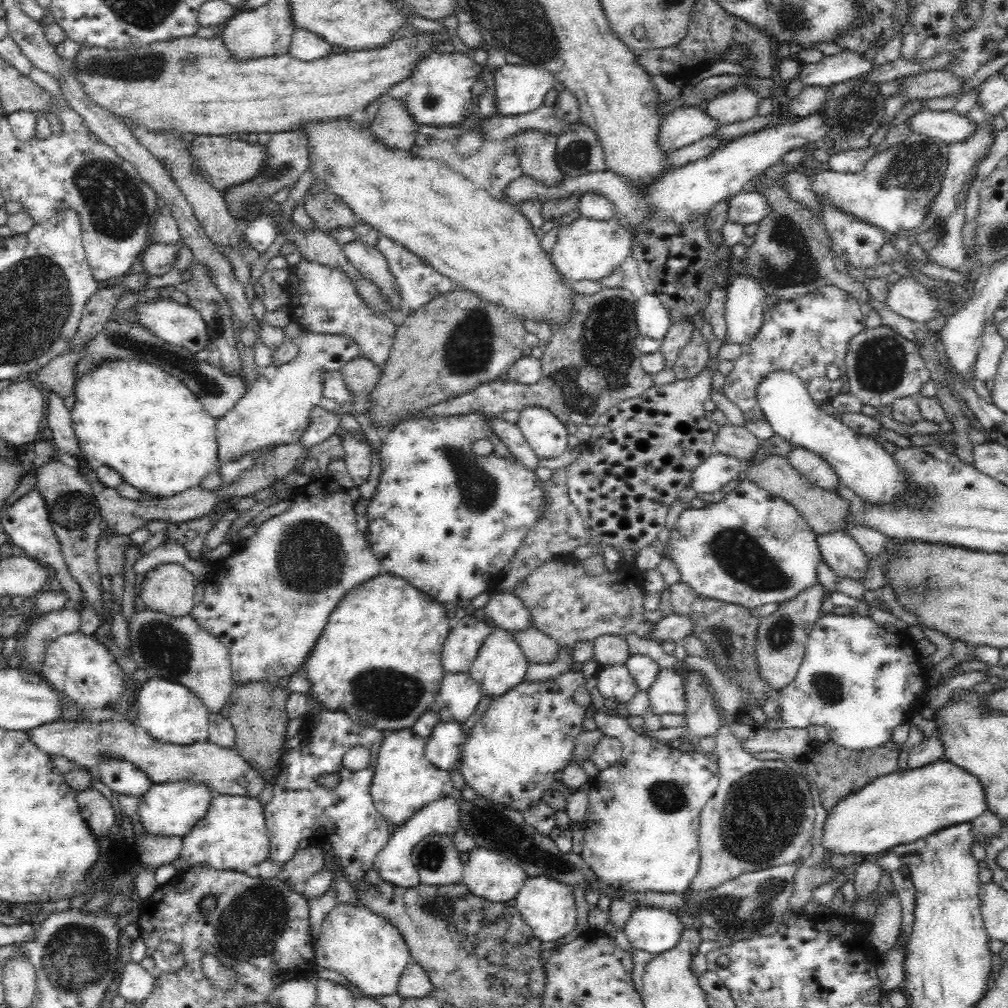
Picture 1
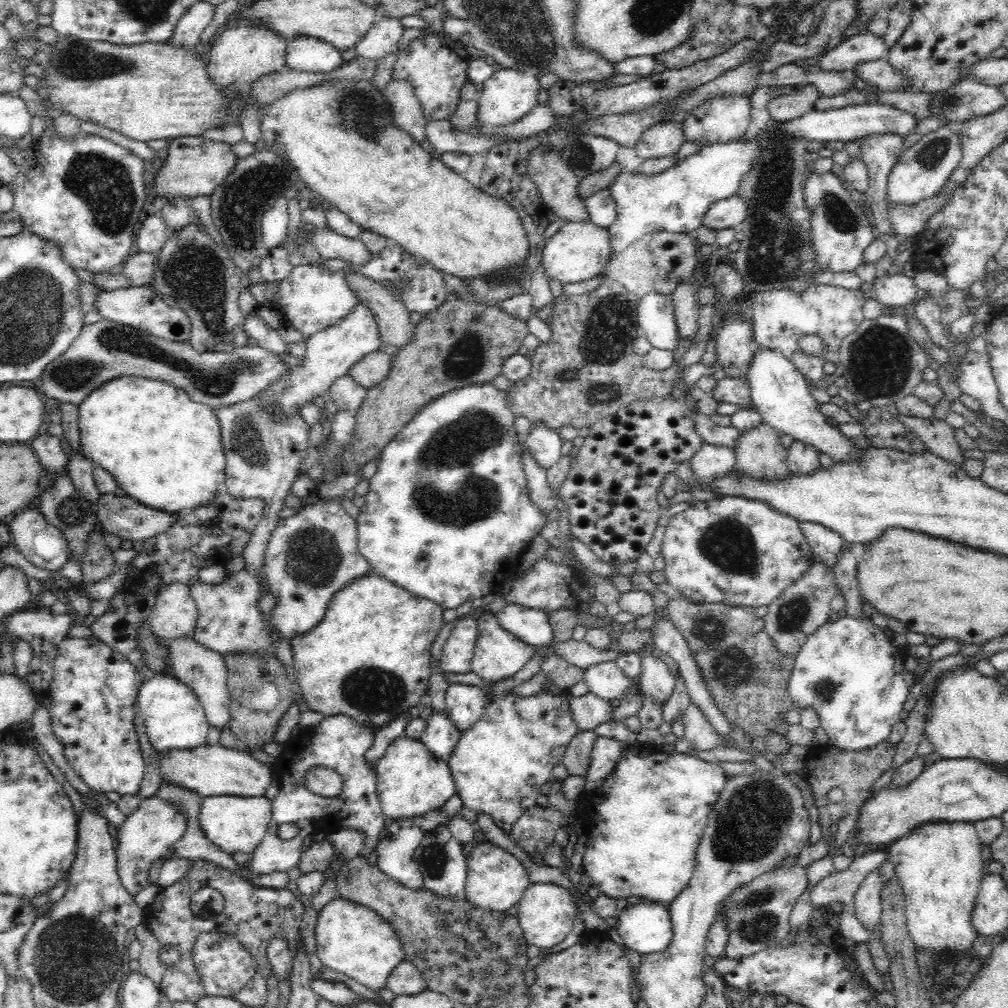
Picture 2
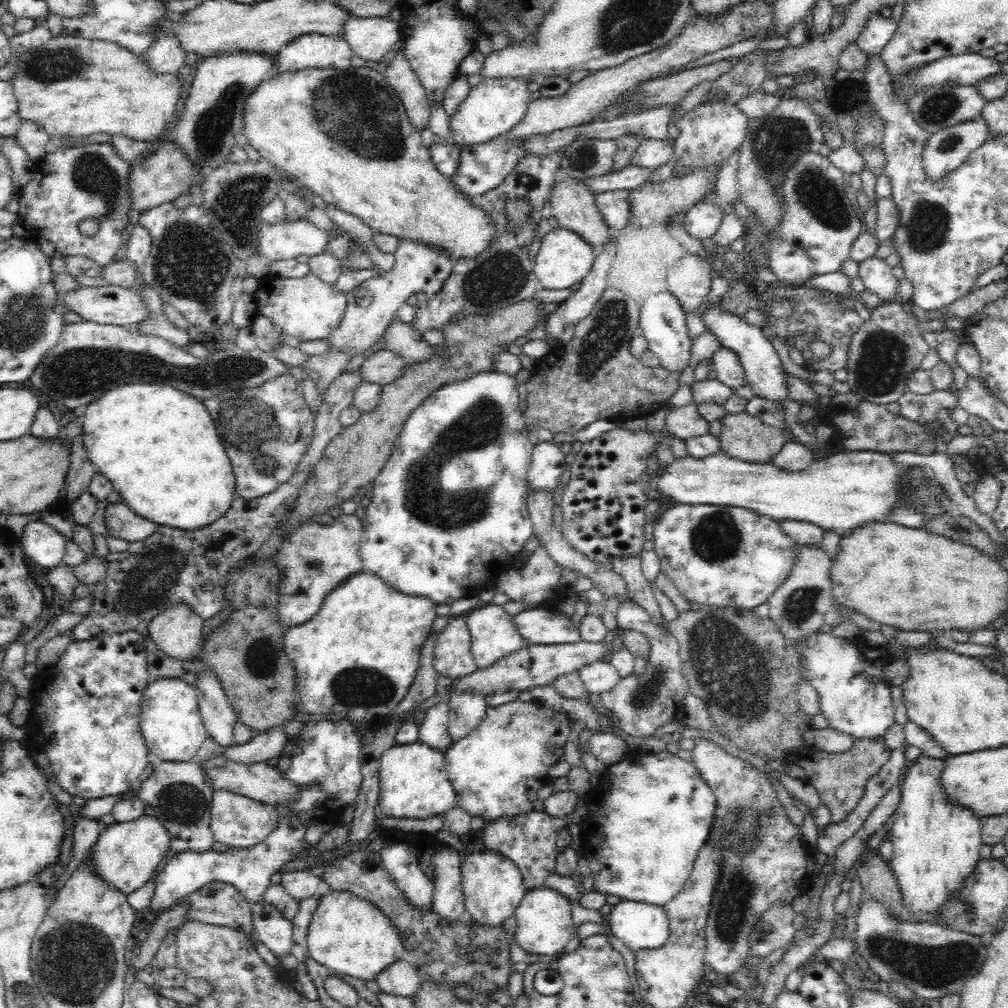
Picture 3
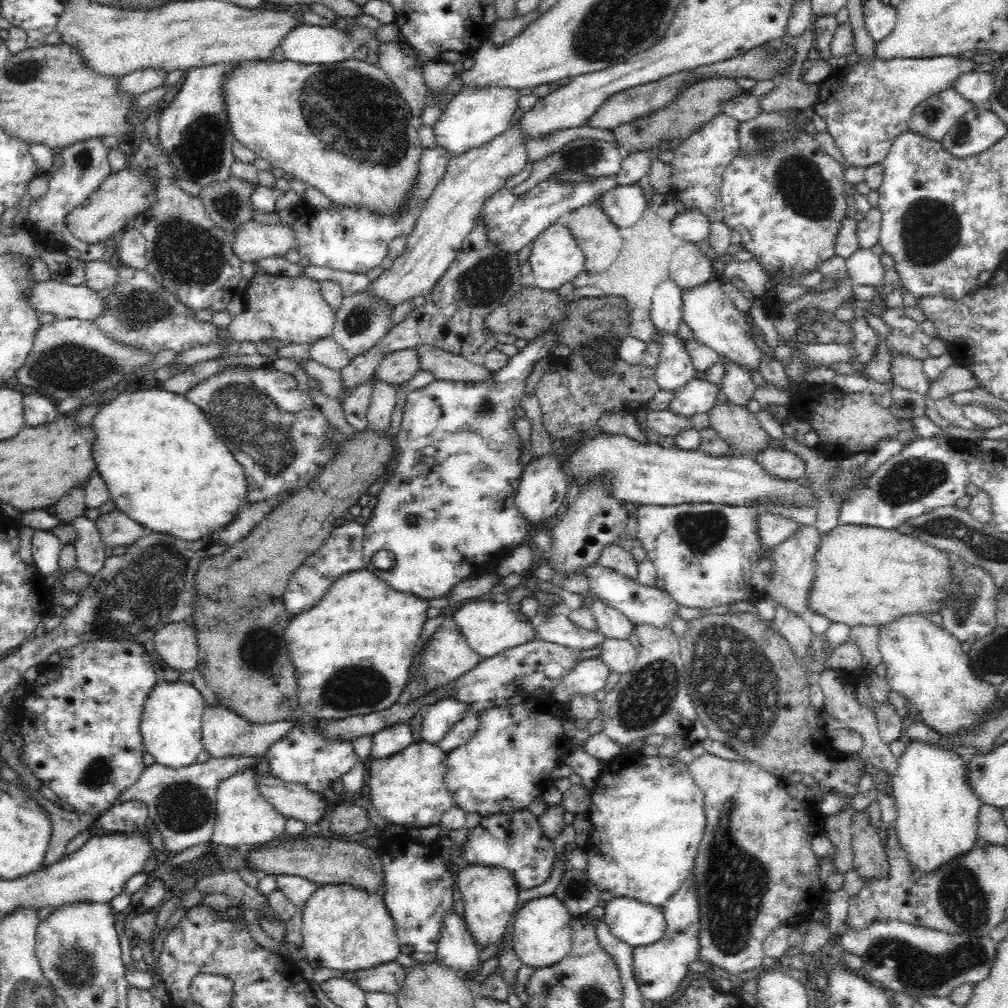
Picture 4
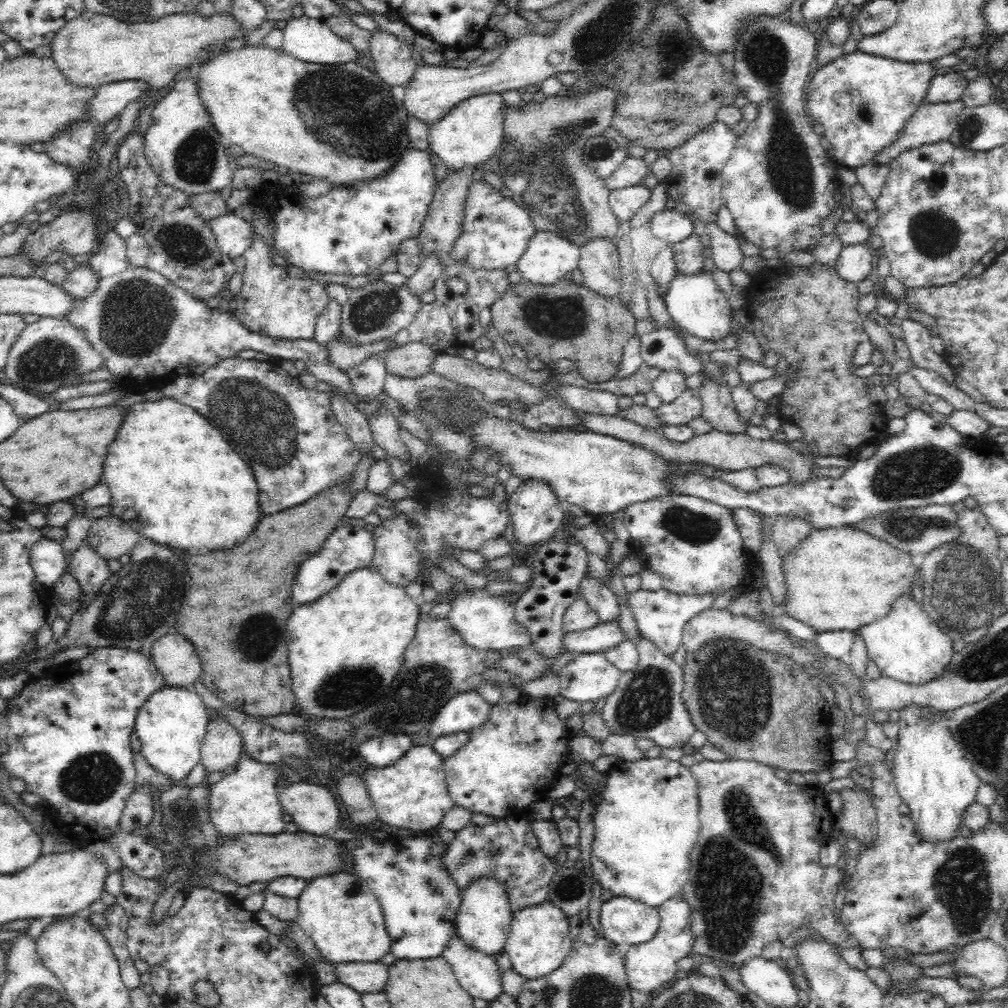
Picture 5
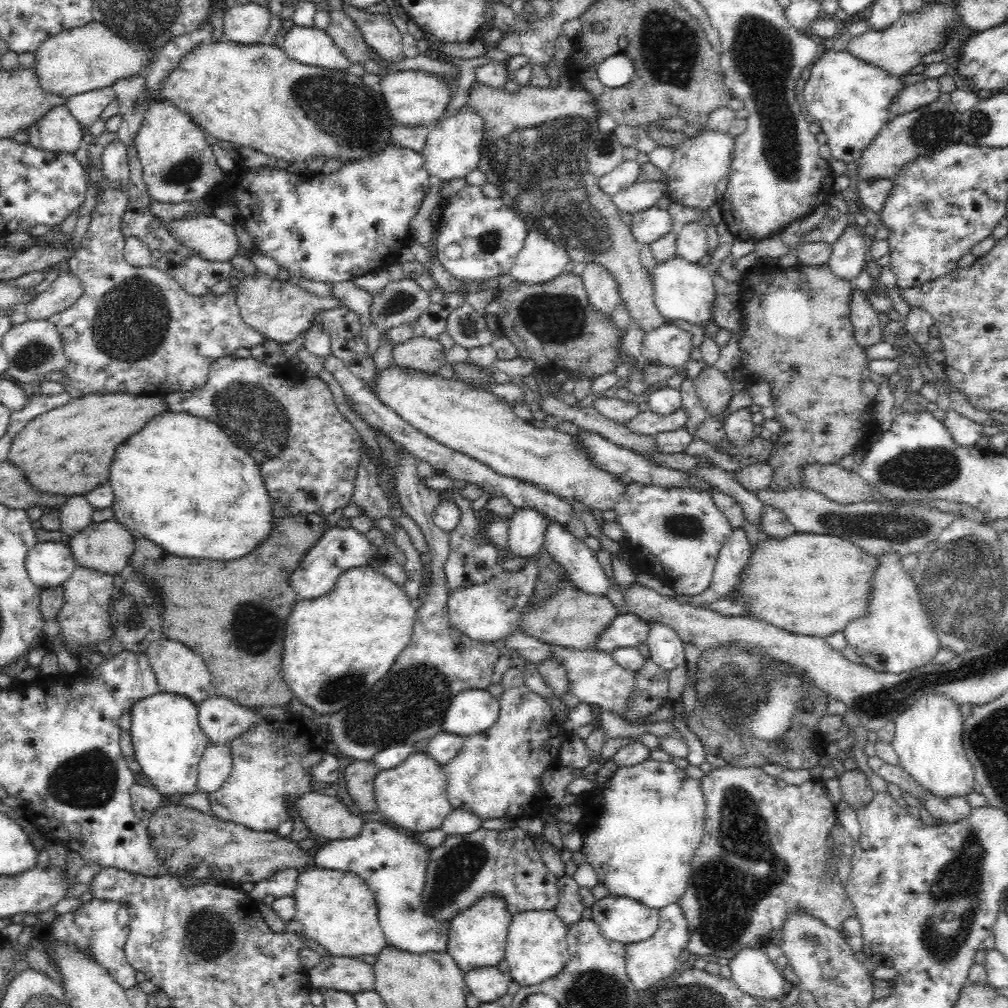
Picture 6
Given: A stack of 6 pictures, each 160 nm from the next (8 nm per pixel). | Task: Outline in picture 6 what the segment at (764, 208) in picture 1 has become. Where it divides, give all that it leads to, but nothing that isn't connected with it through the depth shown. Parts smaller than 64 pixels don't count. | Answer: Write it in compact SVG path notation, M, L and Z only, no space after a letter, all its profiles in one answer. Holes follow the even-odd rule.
M654 205L632 214L629 229L636 242L641 246L658 240L664 232L672 230L673 225L672 218L666 209L660 209Z

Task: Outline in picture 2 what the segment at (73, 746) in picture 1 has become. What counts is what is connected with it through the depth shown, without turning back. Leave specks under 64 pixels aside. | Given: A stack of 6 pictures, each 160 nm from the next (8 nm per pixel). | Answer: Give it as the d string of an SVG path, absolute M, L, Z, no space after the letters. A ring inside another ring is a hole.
M219 744L199 746L187 751L159 753L163 778L191 790L200 797L244 796L264 797L272 777L266 763L256 759L245 749L229 749Z

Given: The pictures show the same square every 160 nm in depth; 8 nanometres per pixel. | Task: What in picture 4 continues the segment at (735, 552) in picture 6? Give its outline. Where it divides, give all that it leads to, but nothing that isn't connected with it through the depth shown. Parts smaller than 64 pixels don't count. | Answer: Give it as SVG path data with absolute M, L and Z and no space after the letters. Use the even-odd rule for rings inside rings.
M598 563L586 567L584 572L589 582L589 590L604 604L622 612L634 625L652 625L658 629L671 629L673 619L679 615L679 604L663 588L642 585L637 579L628 578Z

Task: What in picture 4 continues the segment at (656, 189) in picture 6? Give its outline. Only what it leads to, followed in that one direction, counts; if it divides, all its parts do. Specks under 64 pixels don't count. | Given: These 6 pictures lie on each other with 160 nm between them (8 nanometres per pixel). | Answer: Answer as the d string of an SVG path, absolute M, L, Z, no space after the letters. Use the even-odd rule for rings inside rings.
M638 184L617 186L601 196L603 211L619 228L632 226L648 206L644 191Z

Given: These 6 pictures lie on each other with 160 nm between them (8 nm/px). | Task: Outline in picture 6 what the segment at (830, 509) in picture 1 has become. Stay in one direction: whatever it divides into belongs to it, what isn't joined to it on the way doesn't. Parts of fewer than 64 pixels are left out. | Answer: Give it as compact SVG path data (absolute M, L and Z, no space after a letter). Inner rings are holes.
M706 365L702 368L698 377L693 381L693 385L700 403L710 413L710 417L722 415L735 394L726 374L717 370L714 365Z

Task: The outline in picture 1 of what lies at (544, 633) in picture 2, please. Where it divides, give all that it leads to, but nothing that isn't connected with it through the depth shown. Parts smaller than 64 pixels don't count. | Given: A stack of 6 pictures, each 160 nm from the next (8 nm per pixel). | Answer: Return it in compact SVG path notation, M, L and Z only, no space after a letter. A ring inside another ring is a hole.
M493 591L490 600L483 608L488 618L492 619L490 624L512 634L525 631L526 629L534 629L535 624L532 621L532 615L524 603L514 594L498 593Z

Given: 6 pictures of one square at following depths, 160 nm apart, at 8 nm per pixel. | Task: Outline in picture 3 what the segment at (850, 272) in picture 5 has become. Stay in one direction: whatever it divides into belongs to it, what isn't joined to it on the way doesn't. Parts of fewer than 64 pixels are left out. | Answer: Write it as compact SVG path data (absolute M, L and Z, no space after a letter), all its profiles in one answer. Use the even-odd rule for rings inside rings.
M874 255L857 263L858 277L862 279L864 288L874 292L881 303L890 302L895 296L898 282L892 275L892 269L884 259Z

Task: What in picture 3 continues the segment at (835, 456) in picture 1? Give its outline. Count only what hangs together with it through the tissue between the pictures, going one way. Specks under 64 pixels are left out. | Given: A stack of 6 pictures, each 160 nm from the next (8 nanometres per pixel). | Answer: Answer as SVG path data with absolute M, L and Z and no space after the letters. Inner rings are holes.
M719 303L711 304L700 314L700 318L706 326L706 332L716 336L722 348L735 352L737 359L740 360L746 383L752 387L756 397L782 403L782 400L789 398L788 390L786 389L785 371L773 345L765 337L762 329L746 323L743 317L725 311L719 305Z

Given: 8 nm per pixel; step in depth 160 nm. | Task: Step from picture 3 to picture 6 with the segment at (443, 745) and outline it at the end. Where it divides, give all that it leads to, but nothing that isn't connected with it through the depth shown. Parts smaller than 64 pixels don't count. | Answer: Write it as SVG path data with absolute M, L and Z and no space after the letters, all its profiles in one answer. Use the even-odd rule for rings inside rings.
M487 689L463 690L446 711L443 731L463 737L481 733L498 720L499 710L498 698Z

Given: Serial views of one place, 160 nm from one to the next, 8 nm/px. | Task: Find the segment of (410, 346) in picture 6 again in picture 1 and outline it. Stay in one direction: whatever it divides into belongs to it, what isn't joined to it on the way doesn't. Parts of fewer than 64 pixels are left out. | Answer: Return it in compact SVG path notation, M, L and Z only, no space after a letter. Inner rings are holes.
M358 357L342 368L342 376L346 381L346 386L352 390L352 395L366 396L372 392L373 388L380 381L382 367L372 363L372 361Z

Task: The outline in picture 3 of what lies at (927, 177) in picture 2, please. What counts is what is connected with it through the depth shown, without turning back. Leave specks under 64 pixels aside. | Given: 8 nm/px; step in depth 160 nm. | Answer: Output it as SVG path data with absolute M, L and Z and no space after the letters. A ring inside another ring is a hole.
M978 114L972 120L946 127L929 138L922 155L923 167L932 180L940 180L962 167L972 151L987 143L991 129L985 118Z

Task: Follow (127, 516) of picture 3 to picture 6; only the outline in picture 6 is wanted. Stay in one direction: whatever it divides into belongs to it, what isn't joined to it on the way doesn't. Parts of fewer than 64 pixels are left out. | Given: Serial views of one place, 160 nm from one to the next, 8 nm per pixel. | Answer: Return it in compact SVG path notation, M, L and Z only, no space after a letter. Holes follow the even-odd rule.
M116 519L111 521L91 522L84 530L69 537L66 544L70 547L71 555L77 565L92 571L108 574L112 578L120 575L128 564L129 556L134 548L134 537Z

